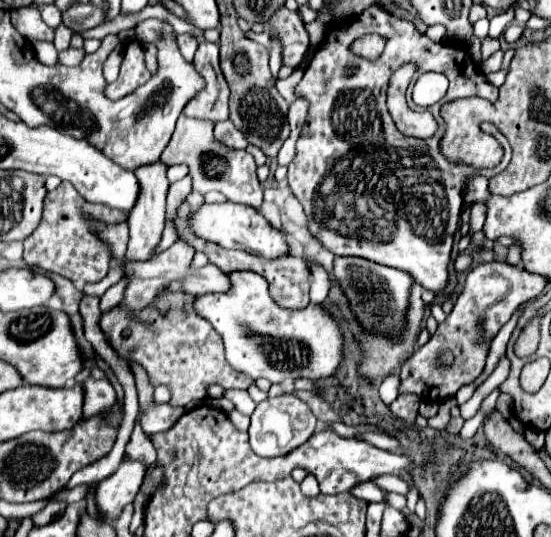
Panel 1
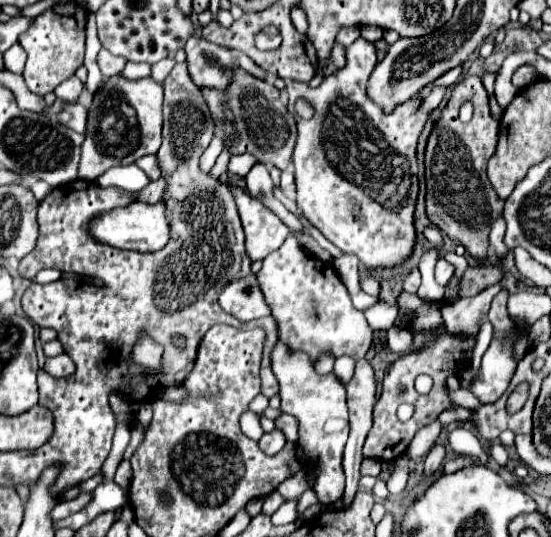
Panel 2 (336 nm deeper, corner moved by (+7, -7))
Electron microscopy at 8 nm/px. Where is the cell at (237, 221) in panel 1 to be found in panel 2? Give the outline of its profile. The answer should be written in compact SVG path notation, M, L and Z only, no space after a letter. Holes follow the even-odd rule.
M135 201L129 207L119 207L115 211L103 213L101 217L97 217L97 221L93 221L93 237L117 249L133 249L141 253L159 251L169 243L169 237L171 237L171 227L167 221L167 207L163 203L149 205L149 203Z

